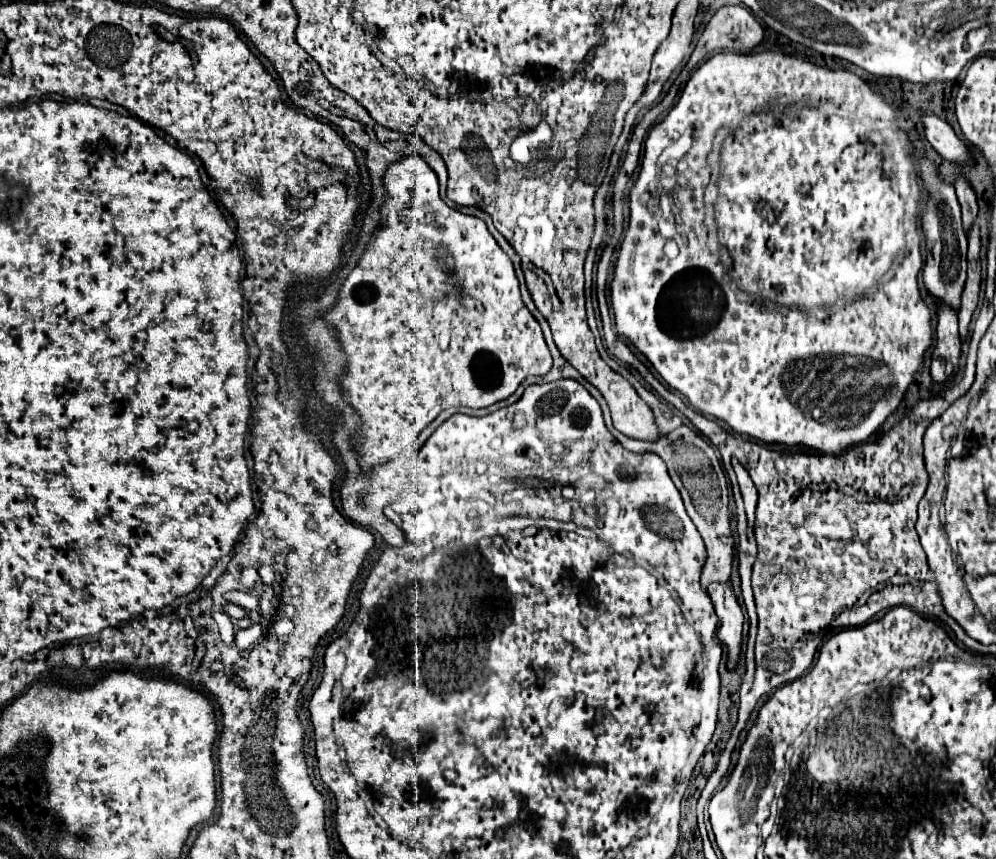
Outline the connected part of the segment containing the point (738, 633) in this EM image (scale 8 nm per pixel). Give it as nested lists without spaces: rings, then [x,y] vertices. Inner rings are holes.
[[[712,583],[708,589],[708,595],[714,603],[716,615],[720,619],[720,627],[718,627],[718,639],[720,643],[726,645],[728,649],[728,663],[726,667],[730,671],[734,671],[738,667],[738,659],[740,659],[740,647],[742,647],[742,609],[736,601],[736,595],[730,587],[730,583]]]

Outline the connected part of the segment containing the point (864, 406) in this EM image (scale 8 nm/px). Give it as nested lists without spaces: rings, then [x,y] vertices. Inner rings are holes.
[[[766,49],[760,53],[722,51],[712,55],[704,65],[700,65],[694,71],[694,75],[680,91],[676,105],[658,125],[652,127],[652,131],[646,137],[640,173],[628,193],[630,221],[628,221],[628,229],[624,231],[622,245],[618,249],[614,277],[610,281],[610,301],[614,309],[614,323],[618,335],[630,341],[652,363],[652,367],[660,373],[660,377],[672,389],[680,391],[698,413],[724,421],[732,431],[754,437],[762,443],[806,447],[810,451],[820,451],[824,455],[838,455],[850,447],[868,441],[868,437],[878,431],[878,427],[886,421],[886,417],[894,413],[902,403],[904,393],[914,379],[914,373],[920,369],[924,361],[924,353],[932,345],[930,309],[922,301],[918,286],[918,274],[923,268],[924,260],[921,253],[922,235],[919,235],[917,222],[922,212],[921,206],[925,202],[925,195],[921,181],[913,169],[914,147],[908,139],[908,133],[900,129],[898,115],[894,113],[894,109],[890,109],[884,97],[874,93],[864,80],[866,79],[860,79],[860,76],[850,71],[842,71],[842,69],[832,71],[808,59],[786,55],[776,49]],[[716,144],[721,146],[720,175],[713,174],[713,167],[707,162]],[[717,178],[718,199],[714,201],[714,219],[716,219],[718,245],[720,245],[718,255],[710,253],[707,247],[708,230],[704,224],[705,199],[703,203],[702,187],[700,187],[704,185],[704,181],[700,179],[705,179],[707,185],[710,182],[717,182]],[[664,197],[666,199],[670,197],[672,203],[676,197],[676,201],[680,203],[676,207],[672,205],[674,209],[672,217],[664,215],[664,207],[660,201]],[[666,219],[672,221],[670,223],[672,229],[668,229],[664,235],[662,221]]]

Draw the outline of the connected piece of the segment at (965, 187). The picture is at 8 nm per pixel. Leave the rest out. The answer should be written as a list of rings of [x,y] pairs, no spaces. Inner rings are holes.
[[[958,175],[956,195],[958,195],[960,207],[962,207],[962,227],[964,227],[964,233],[968,235],[968,231],[972,229],[972,225],[974,225],[974,221],[976,221],[978,205],[976,205],[976,195],[974,195],[974,191],[970,189],[968,181],[964,179],[964,175]]]

